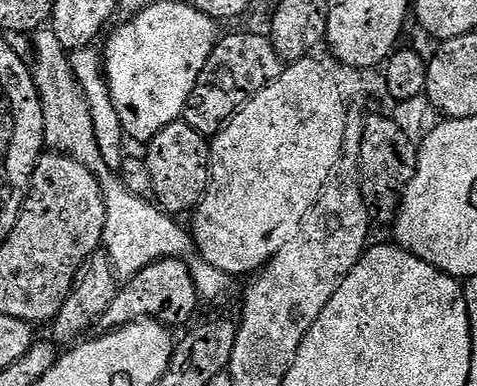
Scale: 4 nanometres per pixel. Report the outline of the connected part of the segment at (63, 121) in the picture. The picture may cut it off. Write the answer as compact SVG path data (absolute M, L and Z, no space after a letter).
M78 85L71 86L71 90L38 90L37 95L43 108L46 147L50 151L74 158L99 180L105 197L103 250L109 255L109 263L114 271L122 279L128 280L134 274L143 272L143 268L164 258L183 258L188 260L198 299L205 301L206 298L207 301L213 302L216 298L223 297L229 290L231 276L227 272L219 272L219 268L211 268L211 264L207 264L199 256L194 256L195 243L192 233L186 227L184 230L174 215L165 213L150 199L131 196L131 192L127 192L127 188L121 183L120 177L103 162L84 88Z

